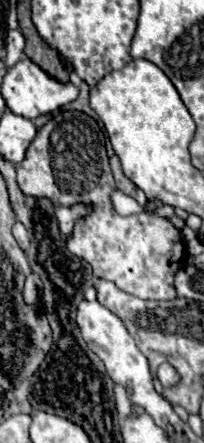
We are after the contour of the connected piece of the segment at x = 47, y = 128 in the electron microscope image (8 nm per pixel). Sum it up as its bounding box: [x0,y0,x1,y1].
[16,111,186,299]

